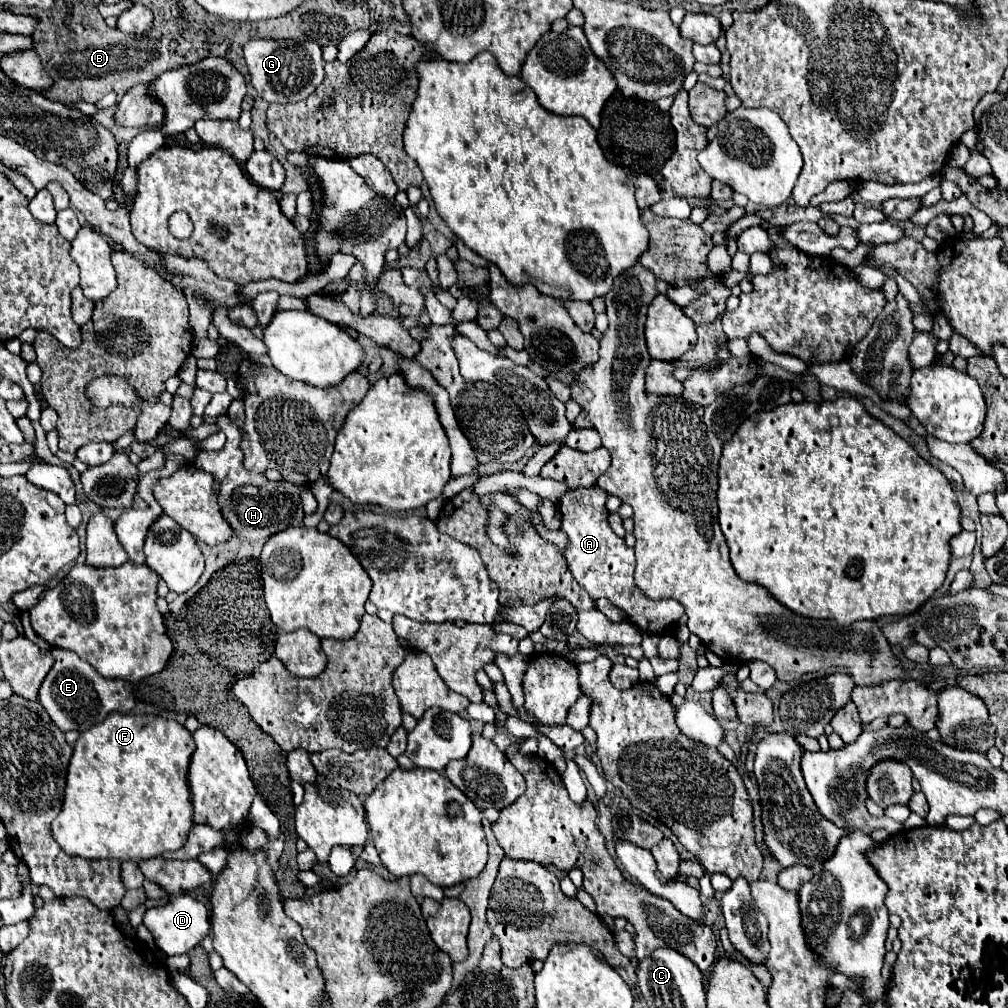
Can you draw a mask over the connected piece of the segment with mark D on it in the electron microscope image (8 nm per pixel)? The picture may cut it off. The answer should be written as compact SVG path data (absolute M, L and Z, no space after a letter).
M173 895L167 905L147 909L143 923L145 923L147 929L153 933L155 945L157 945L161 951L165 951L169 957L171 957L171 955L187 953L189 949L193 949L195 945L199 945L199 943L209 935L209 931L211 931L207 907L205 907L201 901L193 899L191 895Z

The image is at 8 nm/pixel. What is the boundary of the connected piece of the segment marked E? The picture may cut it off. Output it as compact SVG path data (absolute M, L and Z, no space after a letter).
M53 649L55 665L47 673L41 689L37 693L37 701L49 713L51 721L63 731L85 731L97 723L101 723L109 713L129 713L135 707L133 689L127 681L121 679L107 679L99 675L87 661L83 661L77 653L65 649Z

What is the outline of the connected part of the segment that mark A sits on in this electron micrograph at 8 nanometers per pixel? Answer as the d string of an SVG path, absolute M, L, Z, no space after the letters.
M573 489L559 499L561 511L561 529L569 535L569 543L565 549L567 565L577 579L577 583L589 593L591 599L607 597L613 605L617 605L633 625L637 625L643 633L661 635L667 633L669 627L677 625L679 617L685 613L679 601L673 599L649 599L641 589L637 589L633 581L635 573L635 553L625 545L621 537L617 537L607 523L607 507L605 499L609 495L599 489Z

